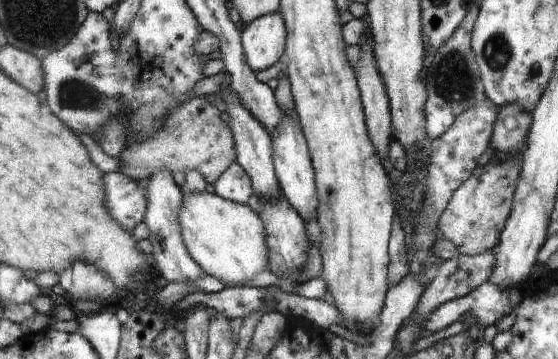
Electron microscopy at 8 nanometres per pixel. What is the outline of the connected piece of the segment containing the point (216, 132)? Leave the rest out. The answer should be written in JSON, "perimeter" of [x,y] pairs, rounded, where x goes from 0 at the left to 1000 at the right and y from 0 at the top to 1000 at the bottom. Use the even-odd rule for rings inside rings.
{"perimeter":[[[373,262],[330,284],[299,323],[292,354],[271,384],[226,398],[215,432],[220,454],[215,476],[254,510],[287,474],[326,476],[332,485],[355,474],[369,510],[387,510],[427,448],[419,376],[394,320],[398,312],[380,292],[380,270]]]}

